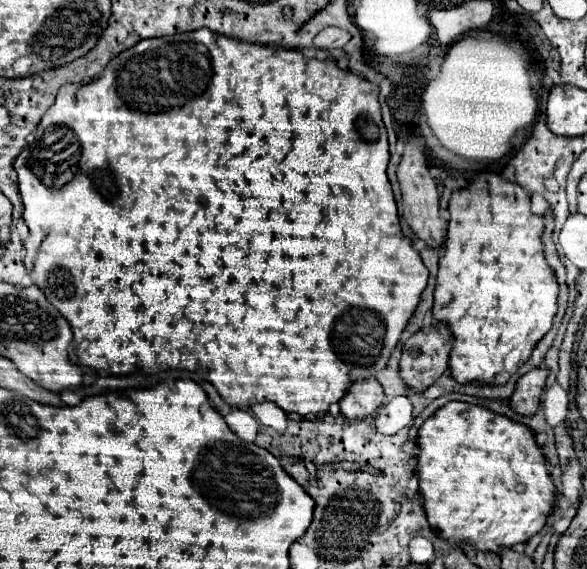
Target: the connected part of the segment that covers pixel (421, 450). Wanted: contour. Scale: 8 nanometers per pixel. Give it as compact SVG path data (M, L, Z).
M452 401L422 423L416 445L422 505L440 539L498 553L502 547L528 541L544 527L556 501L556 487L526 425L478 405Z

